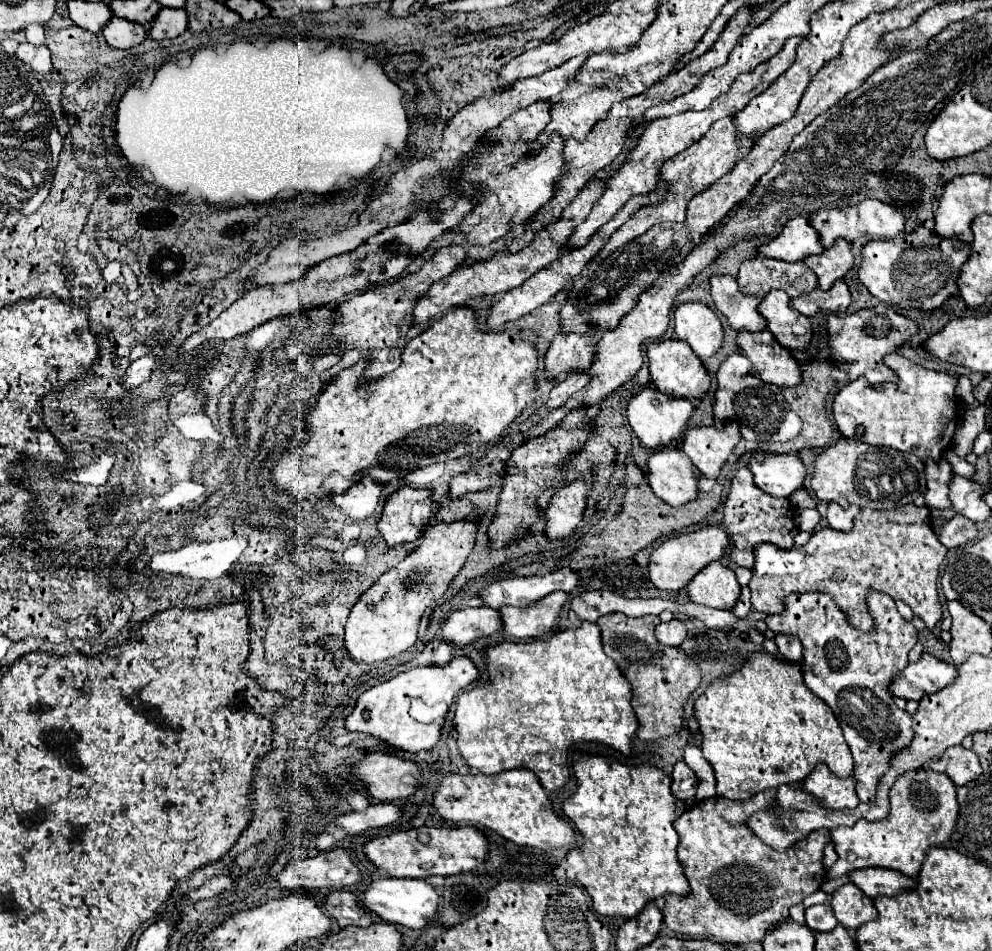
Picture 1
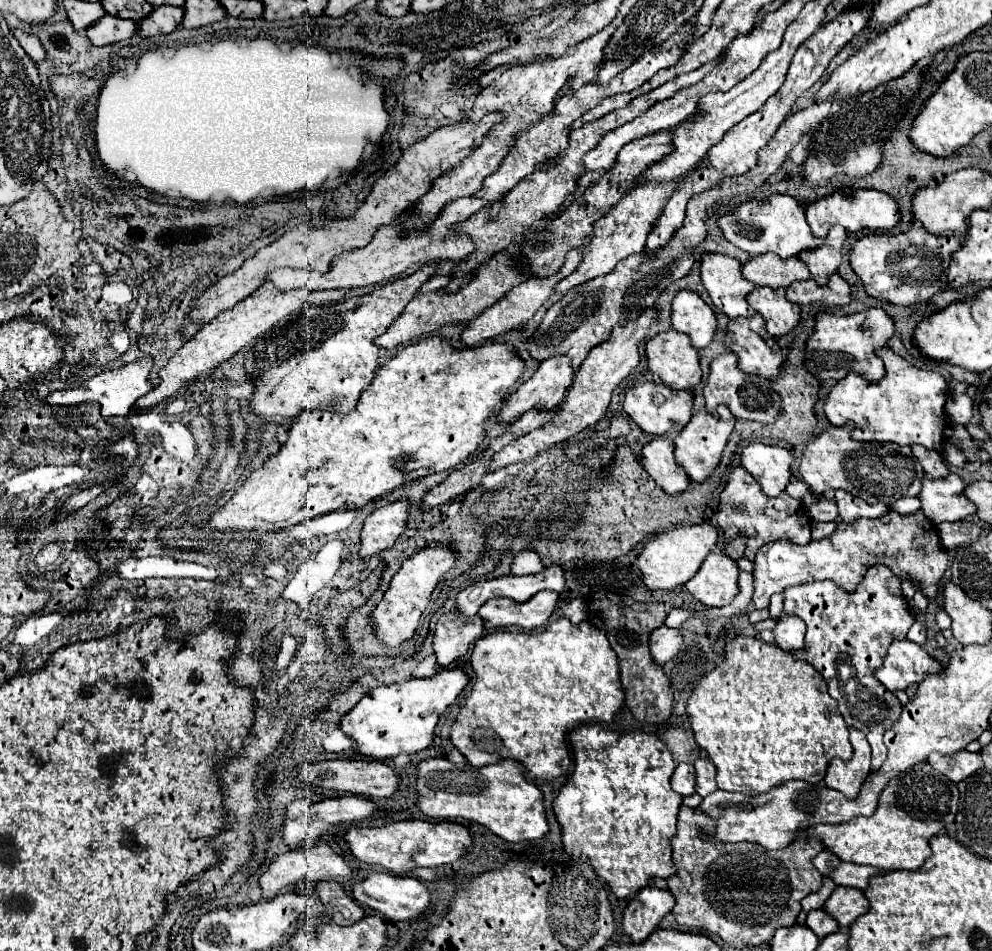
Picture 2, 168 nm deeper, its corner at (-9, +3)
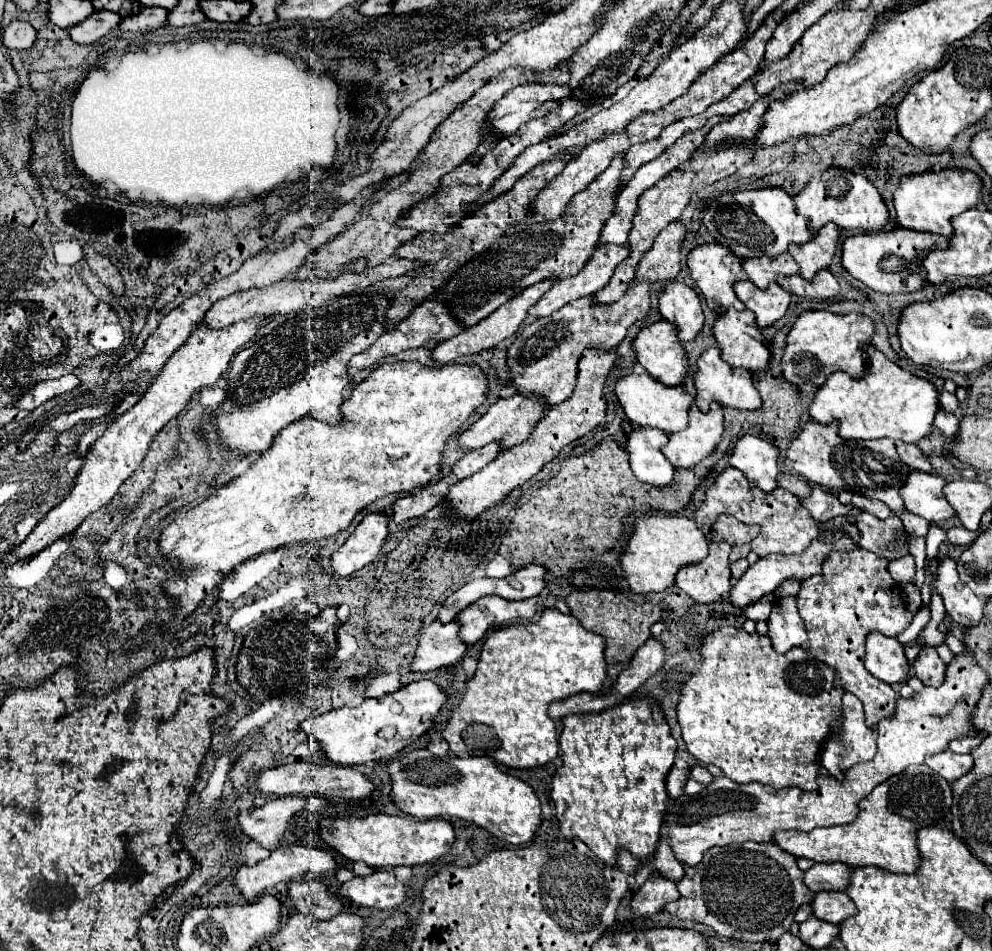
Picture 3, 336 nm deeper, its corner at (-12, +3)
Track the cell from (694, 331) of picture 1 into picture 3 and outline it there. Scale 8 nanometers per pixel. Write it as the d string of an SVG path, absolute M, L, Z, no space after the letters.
M669 282L659 298L661 316L679 328L679 340L695 340L705 324L701 300L693 288L683 282Z

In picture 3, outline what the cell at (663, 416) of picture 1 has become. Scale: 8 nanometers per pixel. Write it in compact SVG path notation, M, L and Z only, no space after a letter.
M629 374L629 376L619 378L615 384L615 394L617 394L627 418L633 424L659 428L667 434L685 430L685 426L689 424L689 408L695 404L693 396L687 394L687 390L683 386L665 386L657 380L653 380L649 374L641 374L641 376Z

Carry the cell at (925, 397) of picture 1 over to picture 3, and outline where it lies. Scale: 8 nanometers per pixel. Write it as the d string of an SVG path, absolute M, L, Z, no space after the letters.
M871 344L865 346L865 352L869 358L865 376L857 380L845 372L835 372L829 376L829 380L817 390L809 406L809 414L819 424L839 420L839 432L845 440L893 438L917 444L921 438L933 432L933 420L939 410L937 388L929 380L919 378L891 362Z

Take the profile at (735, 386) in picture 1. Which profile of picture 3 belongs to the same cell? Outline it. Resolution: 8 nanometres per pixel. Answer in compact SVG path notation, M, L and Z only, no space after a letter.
M709 348L707 352L703 352L699 358L699 368L701 370L697 372L695 388L697 388L697 406L703 412L709 410L711 402L717 402L717 404L729 406L729 408L739 408L739 410L761 410L763 408L761 394L753 386L753 374L745 372L743 368L733 368L733 366L725 364L719 348Z

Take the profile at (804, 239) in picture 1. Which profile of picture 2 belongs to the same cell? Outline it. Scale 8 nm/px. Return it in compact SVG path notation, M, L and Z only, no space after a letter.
M772 194L766 200L748 200L732 206L724 216L716 218L716 224L730 244L748 252L750 256L774 252L780 258L790 258L802 250L818 248L818 244L822 244L822 240L814 238L810 232L804 204L788 194Z

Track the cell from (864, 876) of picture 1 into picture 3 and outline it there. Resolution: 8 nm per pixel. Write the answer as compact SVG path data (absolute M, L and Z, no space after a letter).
M815 864L805 872L805 884L813 888L813 892L821 890L845 890L849 886L849 876L853 876L853 868L847 864Z

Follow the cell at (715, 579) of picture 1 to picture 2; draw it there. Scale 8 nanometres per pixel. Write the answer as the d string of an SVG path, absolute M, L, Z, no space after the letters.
M716 550L706 556L700 570L692 580L688 580L688 592L708 608L728 606L738 594L738 564Z

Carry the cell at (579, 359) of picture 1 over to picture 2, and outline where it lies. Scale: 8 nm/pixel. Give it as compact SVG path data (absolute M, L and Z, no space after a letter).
M548 358L540 364L530 380L526 380L502 406L500 422L514 422L526 410L554 410L566 396L574 380L568 358Z

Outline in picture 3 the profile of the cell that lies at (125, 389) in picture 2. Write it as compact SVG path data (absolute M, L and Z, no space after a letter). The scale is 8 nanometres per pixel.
M67 374L67 376L57 378L57 380L39 382L39 384L35 384L25 396L19 398L17 408L21 408L21 410L35 410L35 408L41 406L43 402L47 402L47 400L51 400L51 398L55 398L55 396L61 396L61 394L65 394L65 392L75 390L79 384L81 384L81 380L79 380L75 374Z

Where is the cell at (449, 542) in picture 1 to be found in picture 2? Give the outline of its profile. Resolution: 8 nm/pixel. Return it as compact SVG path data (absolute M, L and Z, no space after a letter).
M430 544L424 550L420 550L418 554L414 554L412 558L404 560L402 568L392 578L390 588L386 590L382 602L372 612L372 620L374 620L374 628L376 628L374 632L382 644L400 646L402 642L412 638L412 634L420 622L420 616L430 602L432 590L442 580L442 576L454 566L454 560L456 560L456 554L448 548L448 544Z

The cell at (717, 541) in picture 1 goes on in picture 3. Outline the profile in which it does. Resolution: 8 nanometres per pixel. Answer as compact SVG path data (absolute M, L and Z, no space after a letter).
M655 514L655 516L637 518L635 532L621 554L621 564L631 592L651 594L671 588L675 584L677 572L689 564L705 560L707 552L709 552L707 538L697 528L693 518Z

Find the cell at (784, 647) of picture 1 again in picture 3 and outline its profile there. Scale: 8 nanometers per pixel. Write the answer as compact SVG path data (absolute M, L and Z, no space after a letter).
M793 596L779 598L773 604L773 612L767 620L767 626L769 626L769 638L777 652L785 654L795 646L807 648L807 630L797 612Z

